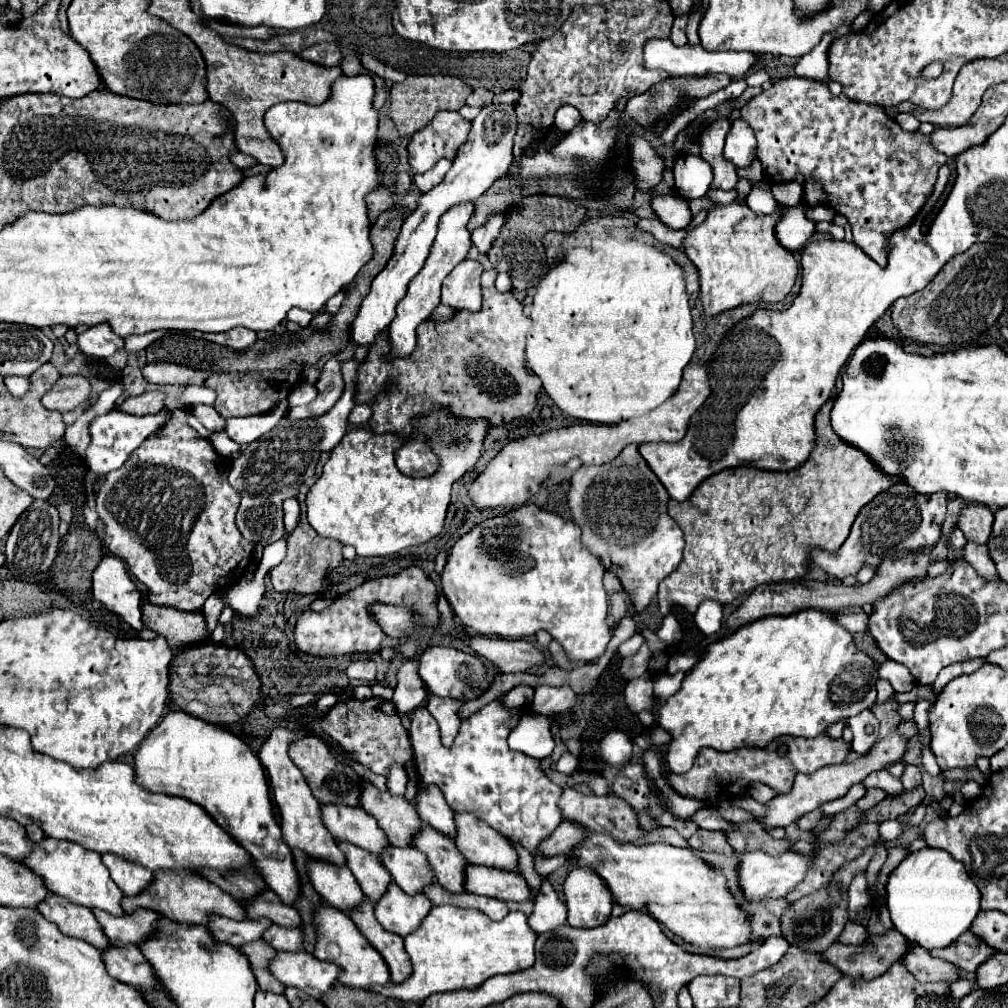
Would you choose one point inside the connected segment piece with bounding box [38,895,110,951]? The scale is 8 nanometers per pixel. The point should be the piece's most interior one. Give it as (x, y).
(73, 920)

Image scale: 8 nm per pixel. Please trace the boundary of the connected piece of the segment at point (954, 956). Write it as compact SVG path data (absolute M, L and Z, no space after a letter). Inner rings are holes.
M966 931L966 933L962 933L962 937L958 937L958 941L954 945L934 949L930 953L932 953L932 957L940 957L944 961L954 963L956 967L960 967L964 971L974 973L986 959L990 959L996 953L996 949L986 945L986 941L982 941L972 931Z

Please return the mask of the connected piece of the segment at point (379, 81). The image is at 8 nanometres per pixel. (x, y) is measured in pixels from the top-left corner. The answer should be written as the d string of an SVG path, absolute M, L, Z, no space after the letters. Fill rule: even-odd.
M374 75L374 85L376 85L376 99L374 99L374 107L376 110L382 108L382 105L386 103L386 97L388 95L388 87L386 87L386 81L382 79L382 77L378 77L378 75Z

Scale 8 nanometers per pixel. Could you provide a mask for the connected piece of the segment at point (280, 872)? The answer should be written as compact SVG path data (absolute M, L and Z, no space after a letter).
M170 711L134 753L136 779L152 793L198 803L262 865L262 877L286 905L300 897L300 879L290 847L282 841L272 813L270 789L260 759L252 749L220 725L206 723L184 711Z

